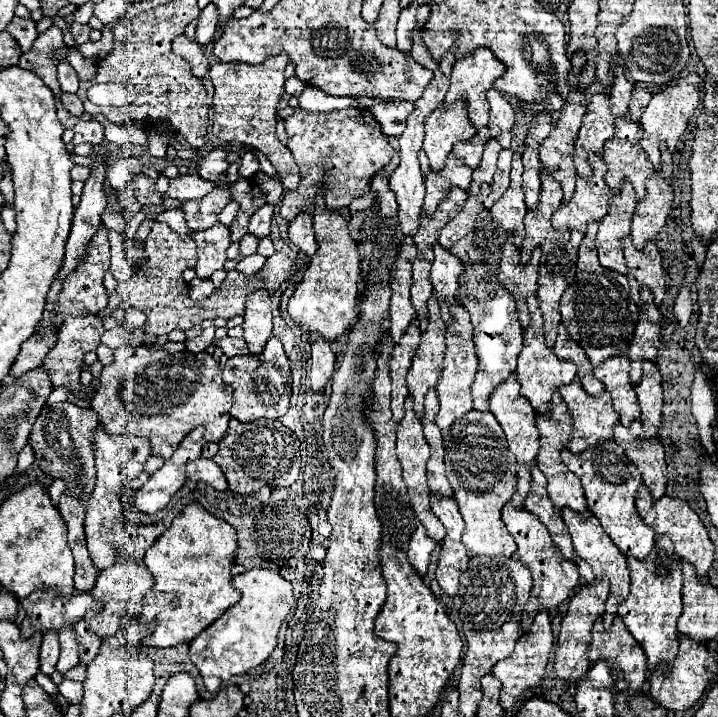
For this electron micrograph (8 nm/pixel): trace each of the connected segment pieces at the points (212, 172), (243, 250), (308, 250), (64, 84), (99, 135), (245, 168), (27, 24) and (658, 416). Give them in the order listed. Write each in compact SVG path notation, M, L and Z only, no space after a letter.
M208 151L200 161L198 161L198 175L206 181L216 183L216 179L220 177L220 173L224 173L228 169L228 161L226 161L226 153L220 151Z
M246 235L246 237L240 241L240 255L242 255L242 257L248 257L248 255L256 253L256 247L258 247L258 239L252 237L252 235Z
M300 213L288 227L288 239L306 255L314 255L318 245L314 239L314 229L312 229L312 215Z
M68 61L58 63L58 81L60 81L62 91L66 91L66 93L78 91L78 77L76 77L76 71L70 67Z
M78 121L74 127L74 139L72 143L74 145L80 145L80 143L102 143L104 141L104 127L98 123L98 121Z
M252 151L242 155L242 165L240 165L240 175L242 177L252 177L252 175L256 175L258 169L260 169L260 165L258 165L258 159Z
M14 17L6 31L18 41L18 45L22 47L22 51L28 51L32 47L32 43L36 41L38 37L38 31L36 31L36 21L32 19L22 19L22 17Z
M642 361L642 379L634 385L640 403L641 437L656 437L662 421L662 377L652 361Z

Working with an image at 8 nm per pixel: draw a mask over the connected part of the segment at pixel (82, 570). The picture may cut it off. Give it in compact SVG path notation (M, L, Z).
M56 403L56 405L46 405L40 411L40 417L36 419L30 433L30 445L40 469L52 479L66 481L66 489L62 491L58 511L68 527L68 543L76 561L74 589L80 593L88 593L98 577L98 571L90 561L86 549L86 537L84 537L84 513L96 483L94 449L92 449L92 433L96 431L96 425L98 425L98 415L92 413L92 409L84 409L74 403Z

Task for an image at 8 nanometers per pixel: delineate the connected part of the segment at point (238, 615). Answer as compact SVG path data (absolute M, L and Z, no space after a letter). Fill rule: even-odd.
M250 569L236 575L232 585L240 591L240 601L190 643L190 659L198 667L206 689L212 693L232 675L246 673L268 659L276 649L278 629L294 603L292 583L272 569Z

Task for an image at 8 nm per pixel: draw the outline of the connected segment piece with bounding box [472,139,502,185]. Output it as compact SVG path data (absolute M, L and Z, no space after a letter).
M490 139L484 147L484 153L482 153L482 161L478 165L478 169L474 169L472 173L472 179L480 185L480 183L492 183L492 177L494 177L494 171L496 171L496 159L498 159L498 153L500 153L500 143L496 139Z

